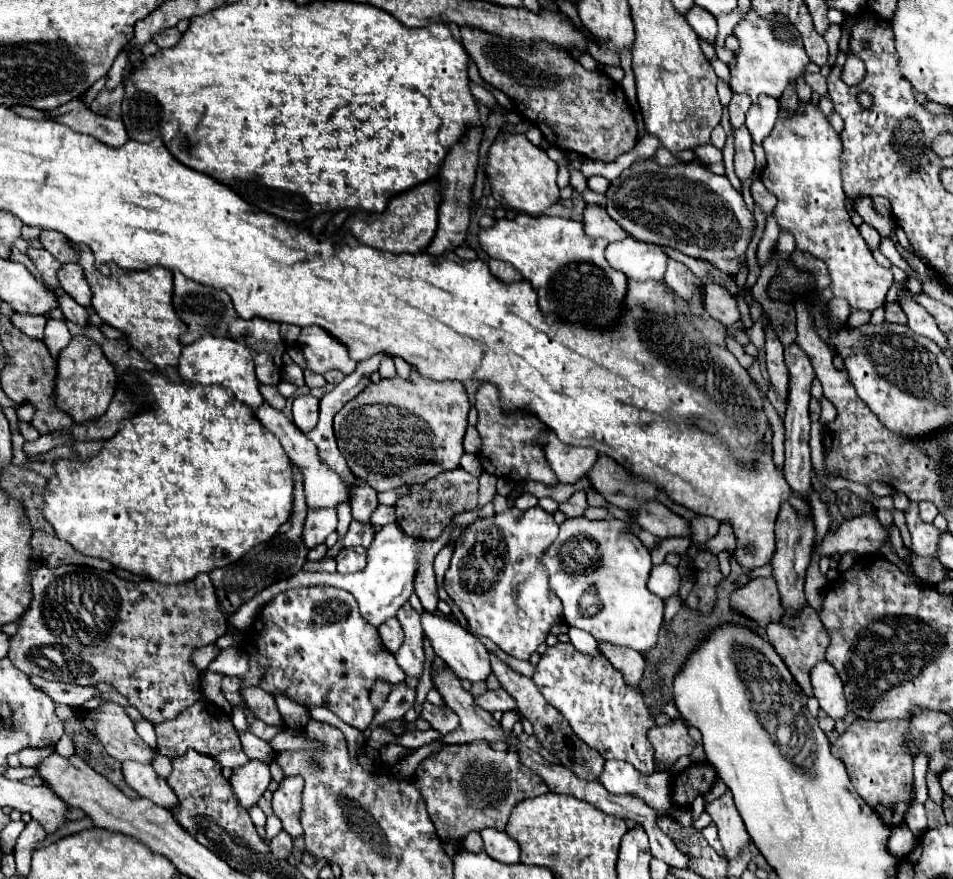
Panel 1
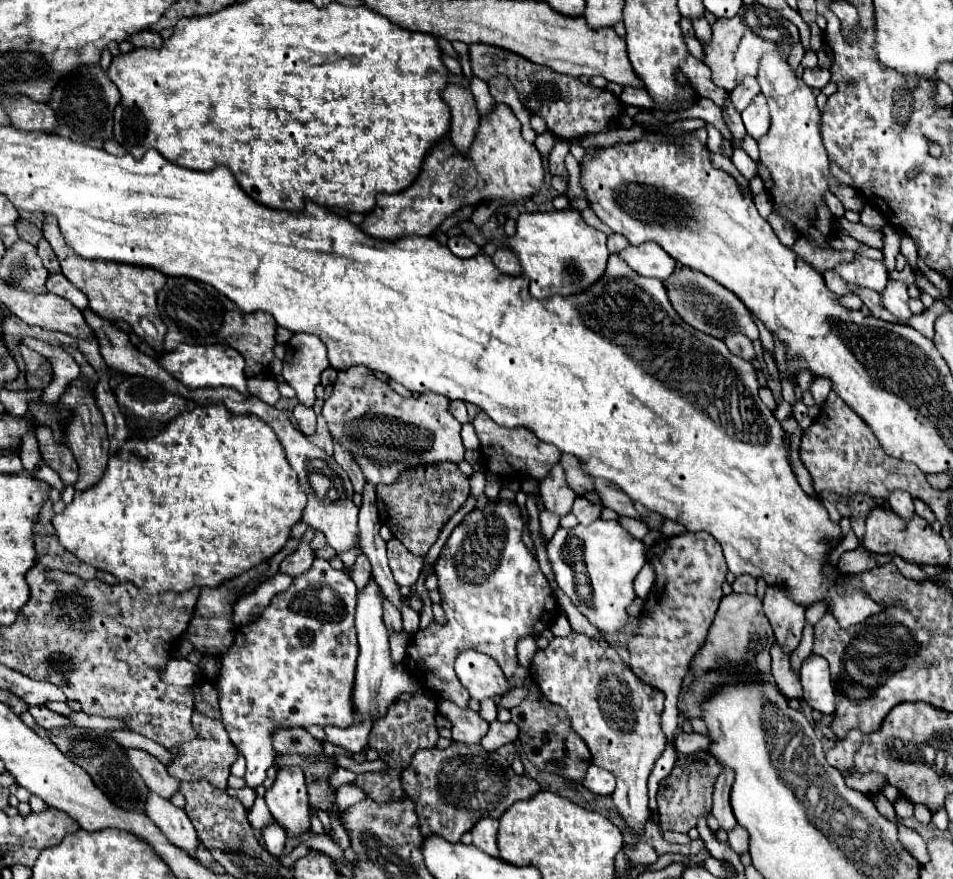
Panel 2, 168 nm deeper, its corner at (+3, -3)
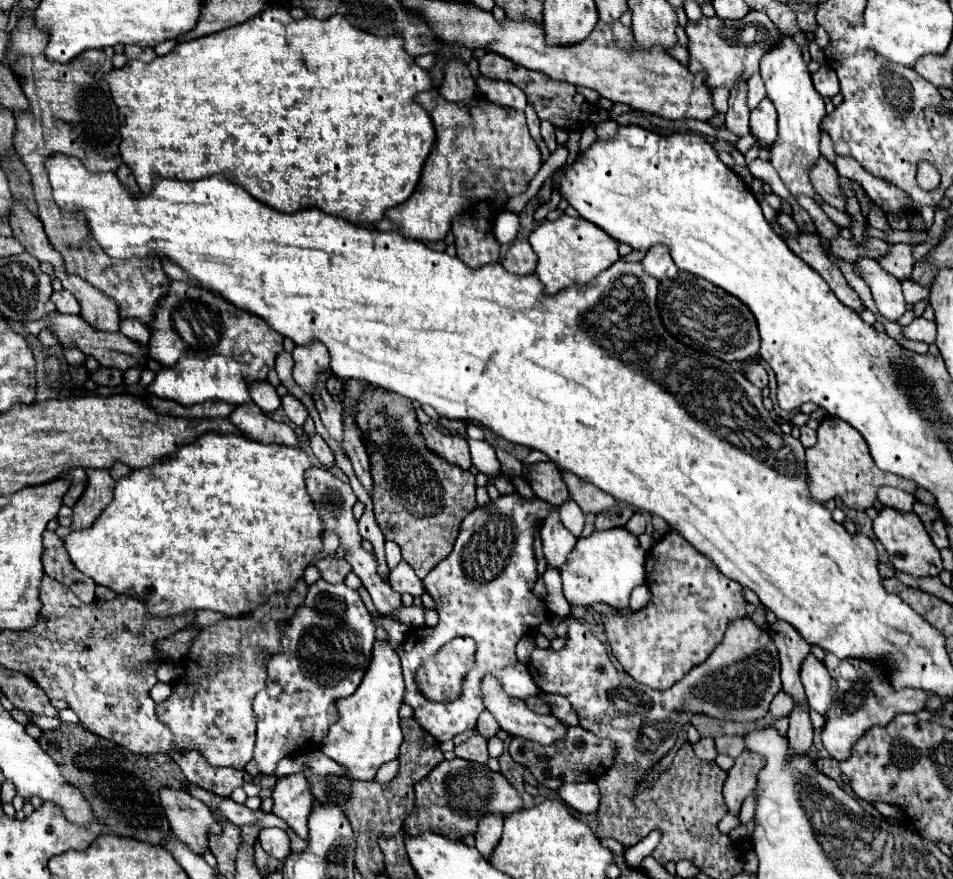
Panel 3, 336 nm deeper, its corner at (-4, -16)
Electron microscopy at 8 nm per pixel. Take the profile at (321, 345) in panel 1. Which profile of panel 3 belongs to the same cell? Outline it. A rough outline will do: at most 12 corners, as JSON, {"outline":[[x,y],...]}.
{"outline":[[322,344],[292,350],[294,380],[312,394],[330,356]]}

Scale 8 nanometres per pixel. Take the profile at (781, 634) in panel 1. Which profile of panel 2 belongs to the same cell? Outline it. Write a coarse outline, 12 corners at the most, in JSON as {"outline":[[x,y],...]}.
{"outline":[[771,647],[775,685],[789,699],[803,699],[799,673],[791,653]]}

